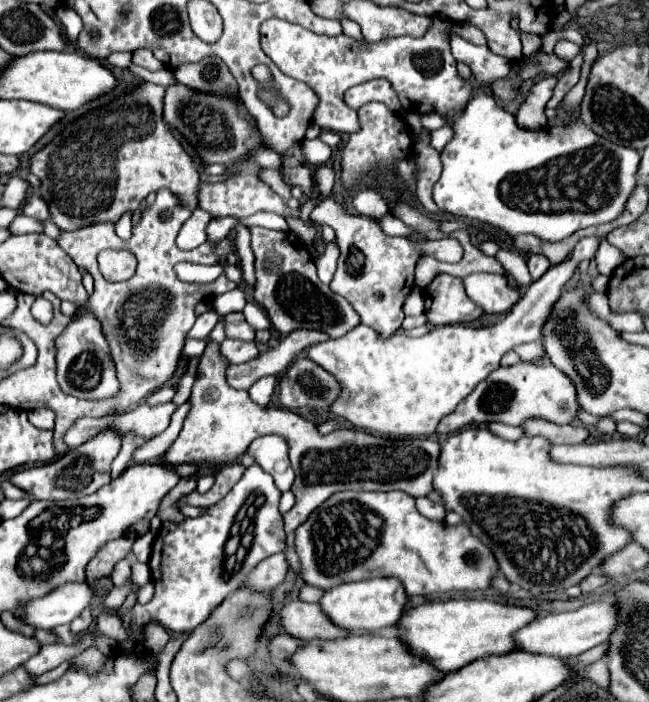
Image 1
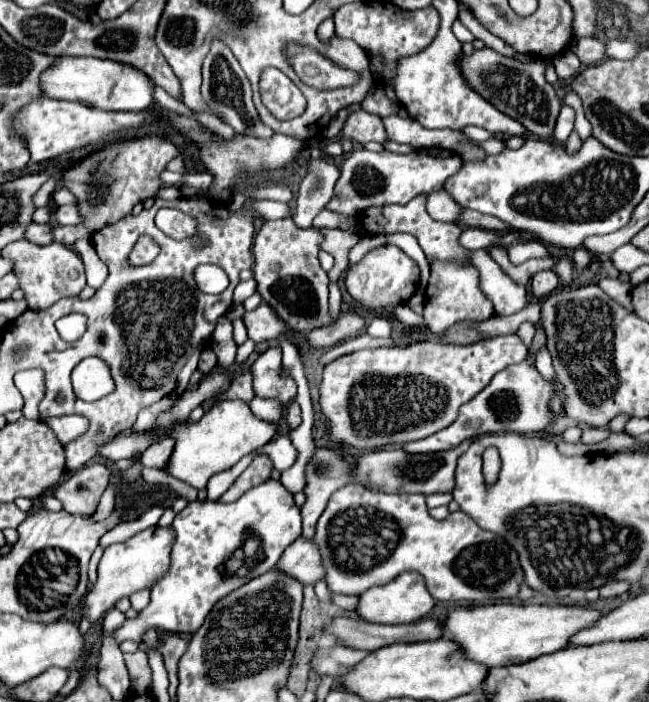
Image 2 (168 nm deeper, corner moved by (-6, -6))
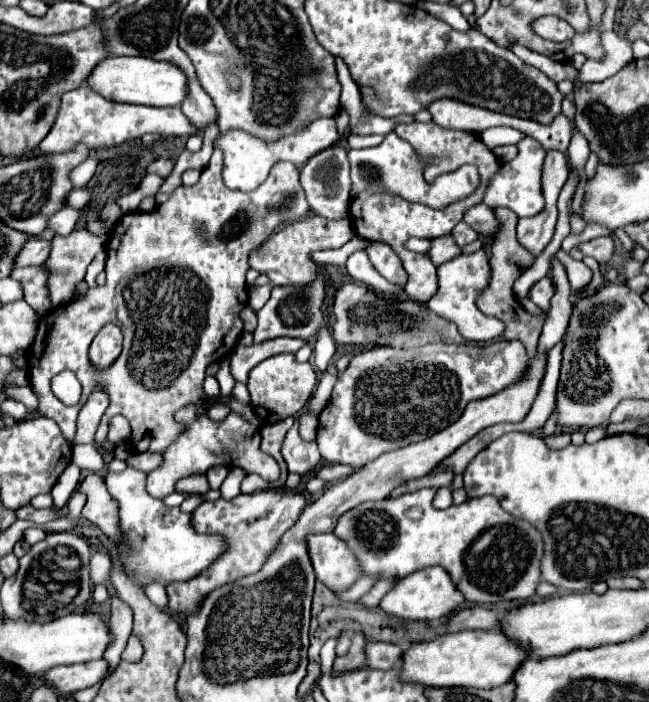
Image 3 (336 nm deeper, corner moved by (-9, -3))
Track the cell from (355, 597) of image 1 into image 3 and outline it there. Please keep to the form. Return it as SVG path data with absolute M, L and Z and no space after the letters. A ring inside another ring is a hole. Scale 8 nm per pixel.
M428 567L414 571L412 575L398 579L394 587L382 597L380 609L386 611L388 615L396 615L400 619L410 619L410 621L432 621L448 615L456 607L464 603L464 597L460 591L450 583L450 577L444 569L440 567Z

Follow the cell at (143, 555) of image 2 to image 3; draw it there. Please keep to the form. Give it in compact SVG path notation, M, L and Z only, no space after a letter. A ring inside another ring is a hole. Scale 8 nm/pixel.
M126 467L120 473L108 471L106 485L120 507L118 515L122 543L116 543L116 549L120 551L118 561L138 587L148 587L156 581L168 585L172 581L192 579L192 575L198 575L198 571L208 567L208 563L212 563L212 559L224 551L224 539L212 535L196 535L196 531L192 531L190 513L182 513L178 507L168 509L162 505L162 501L148 495L146 473L134 467Z

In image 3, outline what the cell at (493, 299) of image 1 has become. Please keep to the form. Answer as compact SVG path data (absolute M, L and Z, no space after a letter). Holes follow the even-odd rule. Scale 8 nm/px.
M460 221L460 223L452 229L452 237L454 237L456 245L458 245L460 249L464 249L468 243L472 243L472 241L478 237L478 233L476 233L472 227L468 227L464 221Z

